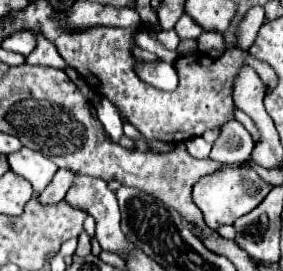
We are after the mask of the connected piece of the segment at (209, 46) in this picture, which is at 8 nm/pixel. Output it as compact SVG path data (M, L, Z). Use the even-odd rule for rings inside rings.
M203 31L197 39L198 50L206 53L209 50L216 49L225 52L225 40L223 36L216 31Z

